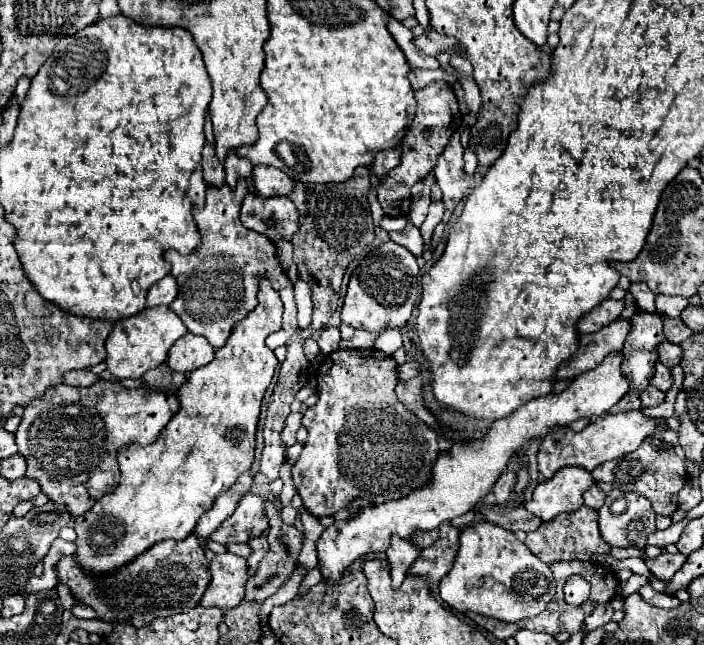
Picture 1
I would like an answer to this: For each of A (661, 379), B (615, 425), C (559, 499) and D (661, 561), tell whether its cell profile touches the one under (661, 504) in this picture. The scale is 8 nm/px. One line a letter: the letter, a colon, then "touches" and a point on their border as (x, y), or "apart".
A: apart
B: touches (631, 451)
C: touches (593, 477)
D: apart

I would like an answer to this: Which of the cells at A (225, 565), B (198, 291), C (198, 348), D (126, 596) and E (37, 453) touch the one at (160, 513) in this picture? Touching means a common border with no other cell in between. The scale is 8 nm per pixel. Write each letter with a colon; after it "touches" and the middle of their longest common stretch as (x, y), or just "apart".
A: apart
B: touches (254, 306)
C: touches (203, 365)
D: touches (131, 559)
E: touches (129, 445)

